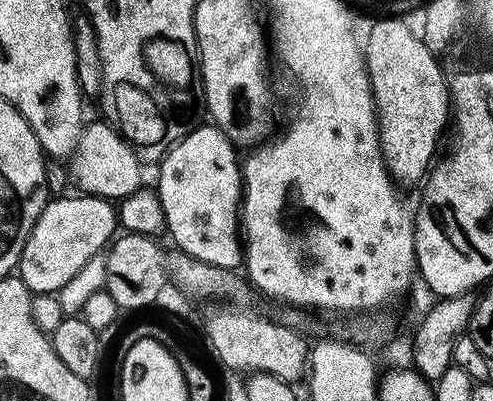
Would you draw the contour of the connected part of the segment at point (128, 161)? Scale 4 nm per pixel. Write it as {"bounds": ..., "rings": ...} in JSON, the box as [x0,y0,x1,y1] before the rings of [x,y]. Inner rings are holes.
{"bounds":[69,121,145,200],"rings":[[[88,121],[84,125],[77,148],[69,159],[70,177],[75,186],[80,186],[78,189],[82,193],[108,200],[127,200],[142,184],[145,166],[135,155],[134,148],[119,135],[119,131],[106,121],[103,122]]]}

